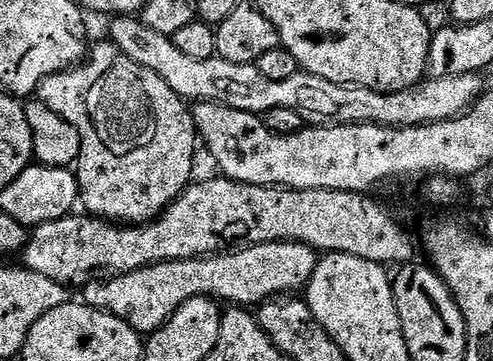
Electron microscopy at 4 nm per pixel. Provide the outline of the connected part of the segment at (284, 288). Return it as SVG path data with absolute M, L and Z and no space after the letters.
M263 243L243 247L241 251L225 251L222 255L155 263L108 278L96 277L83 284L82 299L88 306L126 321L126 325L135 331L151 333L157 331L187 299L194 297L206 295L225 304L228 302L228 305L252 309L277 295L303 292L312 280L317 262L318 253L305 243Z

